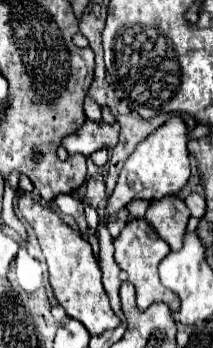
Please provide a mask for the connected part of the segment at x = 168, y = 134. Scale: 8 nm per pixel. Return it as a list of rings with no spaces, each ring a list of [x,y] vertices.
[[[178,116],[170,118],[154,134],[150,134],[146,140],[142,140],[136,146],[136,150],[128,156],[128,160],[118,176],[116,188],[114,188],[112,196],[108,198],[108,210],[118,212],[120,208],[124,208],[126,204],[130,204],[136,198],[154,200],[154,198],[178,194],[190,178],[190,160],[188,160],[186,142],[188,142],[186,124]]]

